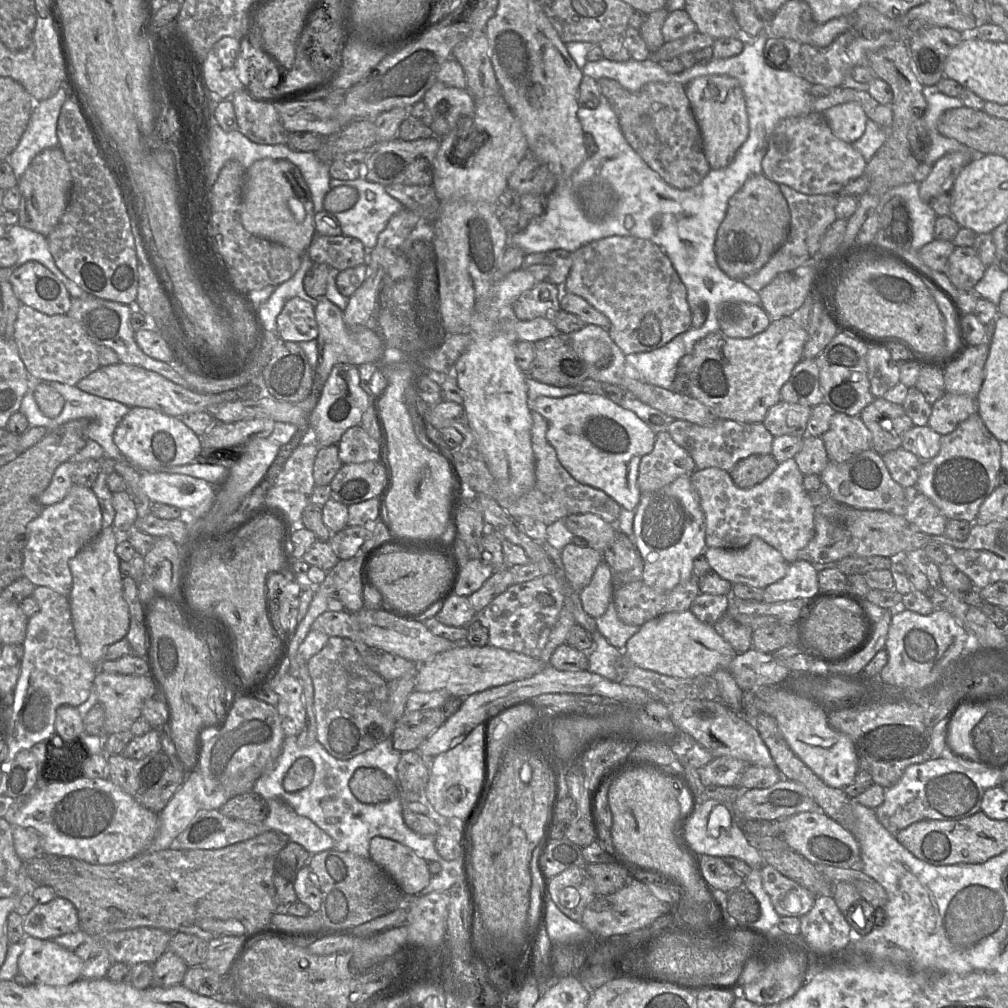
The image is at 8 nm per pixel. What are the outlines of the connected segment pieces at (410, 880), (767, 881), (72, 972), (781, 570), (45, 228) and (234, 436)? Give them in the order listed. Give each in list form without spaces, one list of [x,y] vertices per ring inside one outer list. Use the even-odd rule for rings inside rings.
[[[375,836],[370,841],[370,859],[397,884],[404,894],[418,894],[428,886],[428,862],[413,849],[389,838]]]
[[[762,866],[761,878],[779,916],[800,918],[812,909],[816,896],[799,883],[782,875],[773,866]]]
[[[26,936],[18,972],[32,984],[65,986],[82,978],[83,963],[74,951],[50,939]]]
[[[754,536],[750,543],[742,549],[706,547],[704,555],[710,567],[723,579],[733,585],[745,584],[760,589],[764,589],[783,579],[789,567],[789,563],[777,549],[757,536]]]
[[[60,147],[39,152],[18,180],[20,205],[17,210],[18,224],[47,237],[63,215],[72,187],[69,164]]]
[[[253,418],[235,422],[218,421],[200,437],[202,450],[224,450],[236,445],[245,445],[256,438],[269,437],[274,429],[274,420]]]

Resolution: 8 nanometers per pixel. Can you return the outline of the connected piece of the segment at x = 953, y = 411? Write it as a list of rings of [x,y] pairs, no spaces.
[[[946,392],[932,405],[932,413],[927,425],[944,436],[976,413],[978,413],[977,396]]]

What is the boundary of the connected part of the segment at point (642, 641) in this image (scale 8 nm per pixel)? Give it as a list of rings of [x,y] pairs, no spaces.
[[[690,610],[670,612],[658,616],[640,627],[624,647],[624,654],[638,667],[663,675],[691,678],[701,674],[713,674],[717,669],[728,669],[738,654],[733,647],[717,633],[713,625],[700,621]]]

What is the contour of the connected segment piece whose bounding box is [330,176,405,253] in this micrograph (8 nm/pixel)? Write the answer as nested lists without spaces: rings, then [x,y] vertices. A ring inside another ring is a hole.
[[[362,176],[355,180],[339,180],[331,177],[330,188],[338,186],[351,186],[359,193],[358,201],[351,209],[334,215],[338,219],[343,235],[359,239],[369,253],[377,245],[378,236],[385,229],[390,218],[405,207],[386,192],[384,185],[368,181]]]

